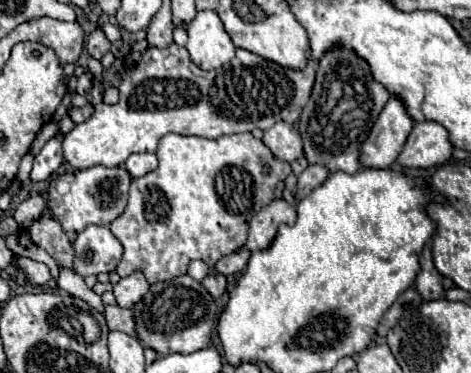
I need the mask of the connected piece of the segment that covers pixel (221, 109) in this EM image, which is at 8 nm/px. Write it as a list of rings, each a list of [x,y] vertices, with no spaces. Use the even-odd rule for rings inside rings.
[[[175,43],[165,49],[149,47],[137,61],[135,71],[139,73],[129,71],[121,79],[121,101],[117,105],[95,107],[89,121],[75,125],[67,135],[63,135],[63,161],[71,169],[79,171],[95,165],[117,167],[125,163],[131,153],[153,153],[159,139],[167,133],[215,139],[221,135],[253,131],[255,127],[265,131],[279,119],[295,123],[301,109],[309,101],[315,81],[315,69],[311,65],[307,65],[305,71],[293,71],[251,51],[237,49],[237,55],[233,57],[233,97],[229,97],[225,87],[225,71],[199,69],[189,59],[187,49],[177,47]]]

